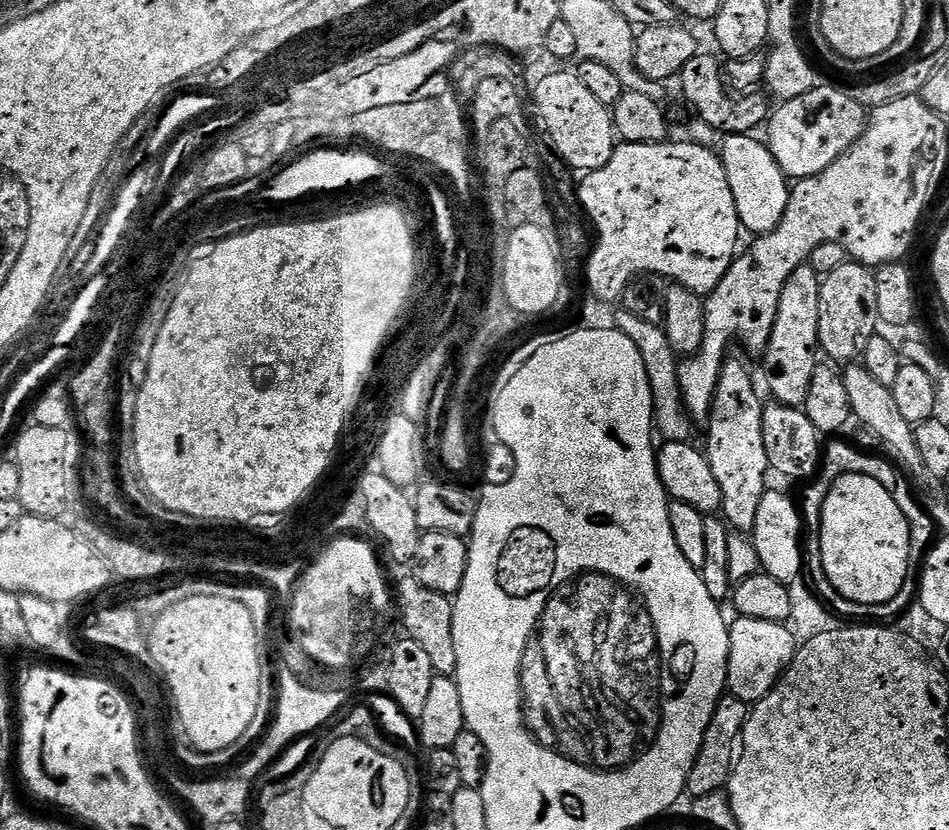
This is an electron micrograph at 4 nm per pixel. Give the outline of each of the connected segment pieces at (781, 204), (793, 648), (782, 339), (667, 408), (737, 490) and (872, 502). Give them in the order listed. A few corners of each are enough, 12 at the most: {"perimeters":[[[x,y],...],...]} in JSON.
{"perimeters":[[[729,133],[718,146],[745,233],[772,232],[789,177],[767,145]],[[736,616],[727,691],[755,705],[797,654],[785,623]],[[821,273],[782,286],[764,359],[773,401],[806,402],[818,367]],[[618,310],[642,356],[657,433],[687,441],[676,353],[659,325]],[[740,361],[719,372],[704,453],[720,512],[748,534],[770,469],[763,401]],[[849,472],[820,508],[837,597],[890,602],[909,583],[910,522]]]}

